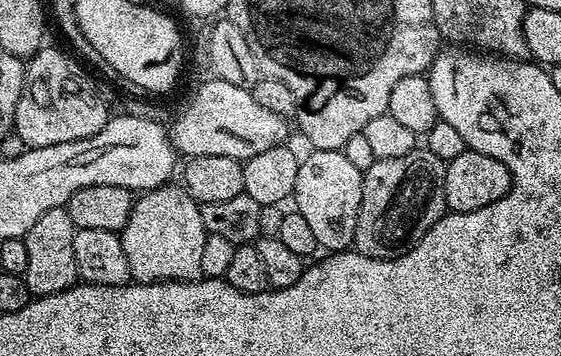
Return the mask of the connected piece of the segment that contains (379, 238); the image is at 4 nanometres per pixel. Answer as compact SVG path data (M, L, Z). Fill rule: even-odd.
M418 148L395 160L377 160L364 170L361 176L363 200L359 204L359 224L355 224L353 237L357 253L372 258L397 258L445 217L445 164L435 152Z

